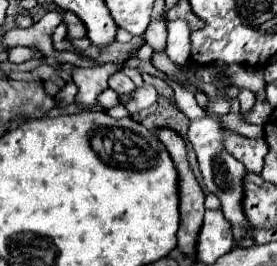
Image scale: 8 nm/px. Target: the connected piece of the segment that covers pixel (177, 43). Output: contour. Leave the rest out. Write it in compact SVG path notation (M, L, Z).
M174 19L166 23L168 27L168 41L166 41L166 55L176 65L186 65L190 57L190 27L184 19Z

